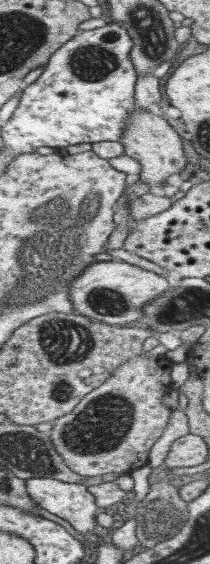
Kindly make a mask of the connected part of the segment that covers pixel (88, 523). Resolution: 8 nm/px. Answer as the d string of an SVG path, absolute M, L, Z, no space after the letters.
M28 477L23 481L25 492L46 512L66 520L83 535L89 534L94 528L97 506L86 486L52 477Z

